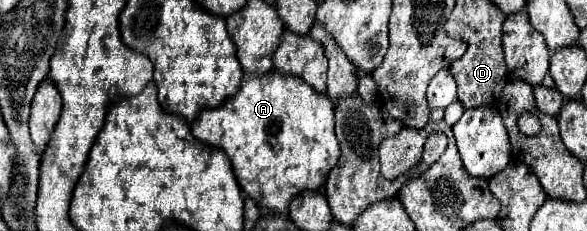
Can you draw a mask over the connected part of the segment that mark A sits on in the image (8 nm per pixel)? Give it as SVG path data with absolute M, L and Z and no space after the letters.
M271 71L267 75L243 75L243 83L235 97L227 99L217 109L203 109L199 117L191 123L193 135L211 147L221 149L237 175L241 189L257 201L269 213L285 215L293 197L303 190L318 191L327 181L331 167L335 167L341 151L339 141L335 137L335 121L333 121L333 105L327 95L319 95L313 91L303 79L293 75L281 75Z

